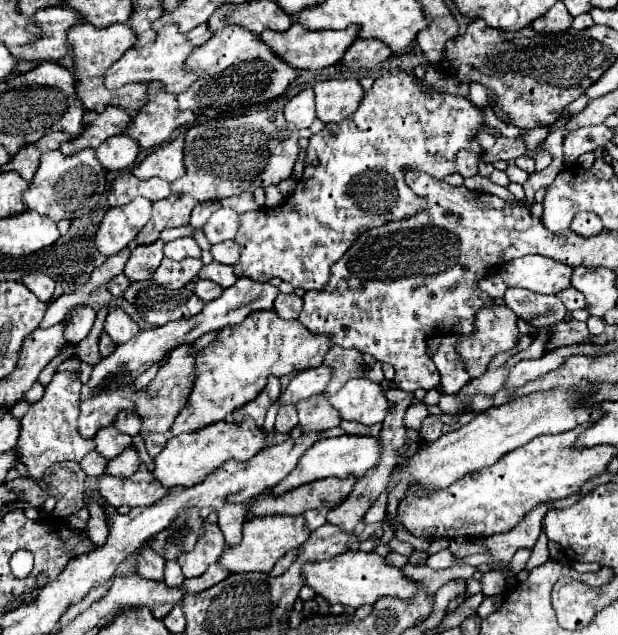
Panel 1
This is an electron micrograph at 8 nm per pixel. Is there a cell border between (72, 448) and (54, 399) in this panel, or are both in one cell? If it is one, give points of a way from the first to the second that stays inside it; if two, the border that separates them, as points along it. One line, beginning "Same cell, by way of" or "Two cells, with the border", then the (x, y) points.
Same cell, by way of (54, 443)

